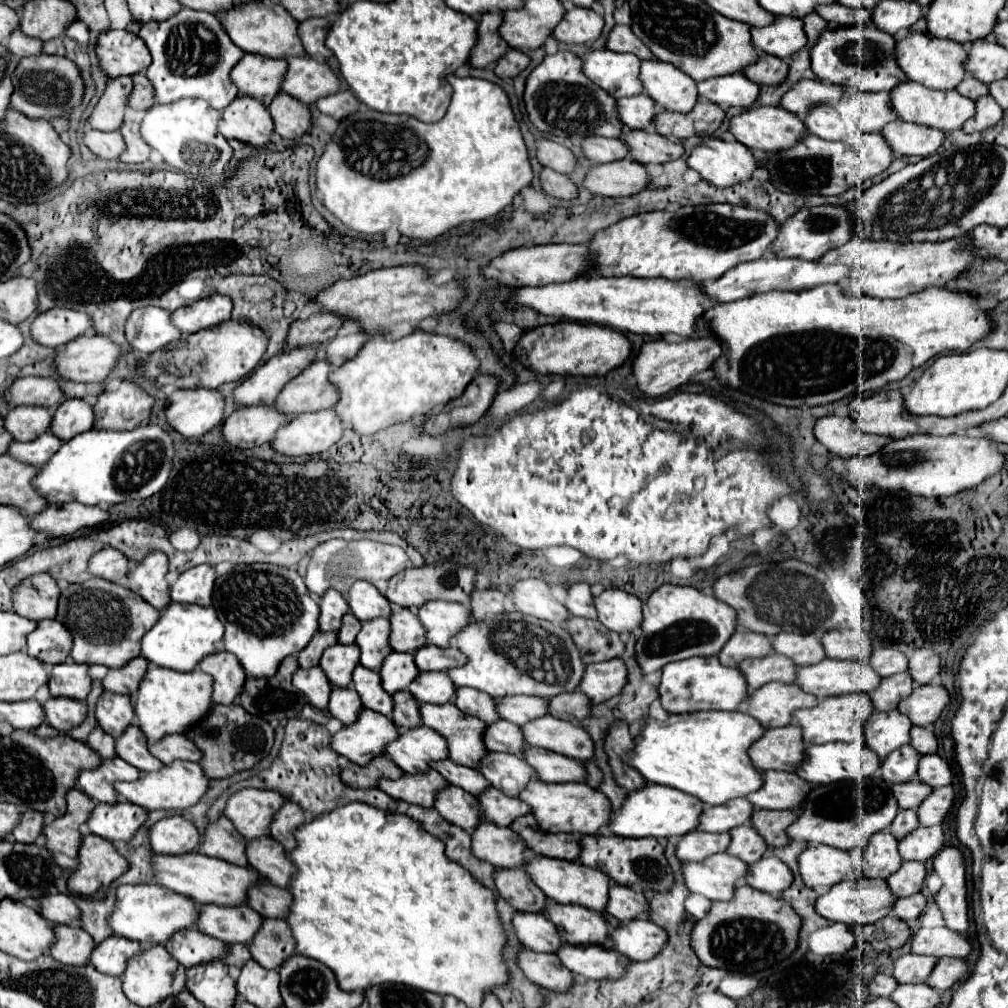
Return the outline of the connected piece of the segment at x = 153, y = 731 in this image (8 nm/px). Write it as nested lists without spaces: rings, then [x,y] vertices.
[[[150,665],[138,693],[134,695],[136,721],[150,743],[154,743],[154,739],[162,739],[162,735],[184,735],[186,727],[190,727],[190,723],[198,723],[198,719],[202,719],[202,715],[206,715],[212,705],[214,701],[210,699],[210,675],[202,673],[200,669],[178,673],[172,669]]]

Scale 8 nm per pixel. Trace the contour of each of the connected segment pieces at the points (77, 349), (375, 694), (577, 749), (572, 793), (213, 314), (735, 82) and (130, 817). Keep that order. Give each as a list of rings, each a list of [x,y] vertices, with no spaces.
[[[78,337],[70,341],[62,351],[56,351],[54,365],[64,381],[104,381],[122,353],[126,353],[126,349],[118,347],[108,337]]]
[[[358,665],[354,669],[354,689],[360,693],[362,703],[368,709],[374,709],[374,711],[390,717],[390,711],[394,709],[394,699],[382,687],[382,679],[378,679],[378,671]]]
[[[552,715],[526,723],[522,733],[532,747],[544,747],[580,761],[588,761],[594,755],[594,741],[582,725],[554,719]]]
[[[530,781],[528,787],[518,795],[532,807],[534,817],[548,833],[578,833],[578,835],[598,835],[602,825],[608,825],[612,819],[610,799],[592,789],[586,783],[542,783]]]
[[[214,293],[206,299],[200,299],[192,305],[180,307],[172,313],[174,325],[184,333],[196,333],[200,329],[206,327],[216,327],[218,323],[224,323],[230,319],[230,311],[232,311],[232,301],[226,295]]]
[[[732,73],[732,75],[700,81],[698,93],[700,93],[700,99],[712,101],[716,105],[748,109],[756,103],[760,95],[760,85],[756,85],[750,79],[744,79],[742,73]]]
[[[120,799],[118,805],[100,803],[88,819],[88,827],[94,835],[100,835],[108,841],[128,843],[146,821],[148,811],[144,807]]]

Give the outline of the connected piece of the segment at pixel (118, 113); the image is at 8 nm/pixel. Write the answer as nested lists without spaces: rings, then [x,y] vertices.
[[[130,77],[110,79],[106,93],[102,95],[94,113],[88,119],[92,129],[118,131],[118,127],[122,127],[122,119],[124,119],[124,111],[126,111],[126,99],[130,97],[130,91],[132,91],[132,79]]]

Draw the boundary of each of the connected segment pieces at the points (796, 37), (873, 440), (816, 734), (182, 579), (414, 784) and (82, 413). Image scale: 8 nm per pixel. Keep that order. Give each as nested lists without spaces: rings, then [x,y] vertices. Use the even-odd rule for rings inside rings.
[[[778,17],[768,27],[752,27],[752,39],[756,49],[780,59],[790,59],[808,41],[804,21],[796,17]]]
[[[826,415],[820,417],[814,425],[816,439],[838,457],[856,457],[856,455],[872,455],[880,451],[890,439],[882,435],[868,435],[858,431],[856,423],[850,417]]]
[[[850,693],[850,695],[840,695],[840,697],[828,697],[810,709],[800,709],[794,713],[794,721],[802,727],[804,741],[808,745],[812,745],[812,743],[848,741],[852,727],[856,725],[862,733],[862,727],[870,719],[872,713],[874,713],[874,707],[870,707],[870,695],[868,693]]]
[[[198,565],[184,571],[170,589],[172,601],[192,603],[192,605],[210,605],[214,589],[216,569],[212,565]]]
[[[430,769],[428,773],[404,775],[396,781],[382,779],[378,787],[398,801],[414,803],[414,805],[420,805],[420,807],[432,807],[434,805],[434,795],[442,787],[450,787],[450,783],[438,771]]]
[[[68,399],[54,411],[54,423],[50,431],[62,441],[70,441],[74,435],[90,431],[94,423],[94,409],[84,399]]]

